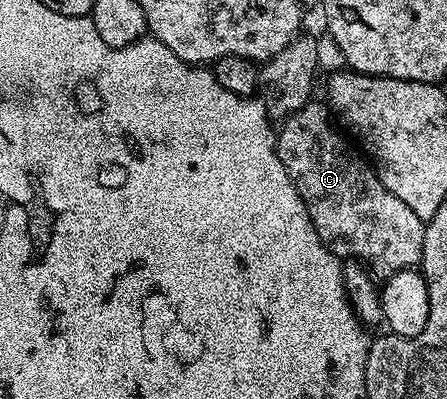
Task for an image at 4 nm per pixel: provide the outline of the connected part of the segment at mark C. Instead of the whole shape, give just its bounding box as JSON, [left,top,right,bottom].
[276,99,426,279]

